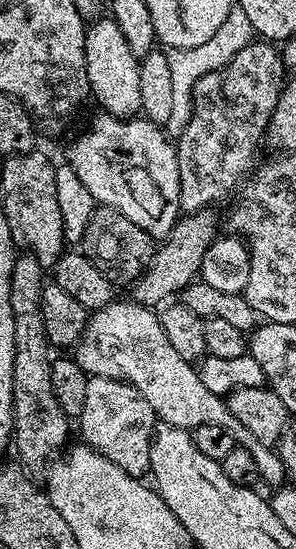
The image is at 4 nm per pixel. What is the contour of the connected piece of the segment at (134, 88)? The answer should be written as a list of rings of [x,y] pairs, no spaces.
[[[113,17],[93,20],[87,26],[84,41],[84,61],[88,69],[88,81],[93,102],[98,102],[103,112],[117,119],[129,119],[137,116],[142,109],[140,101],[140,60],[128,49],[120,25]]]

